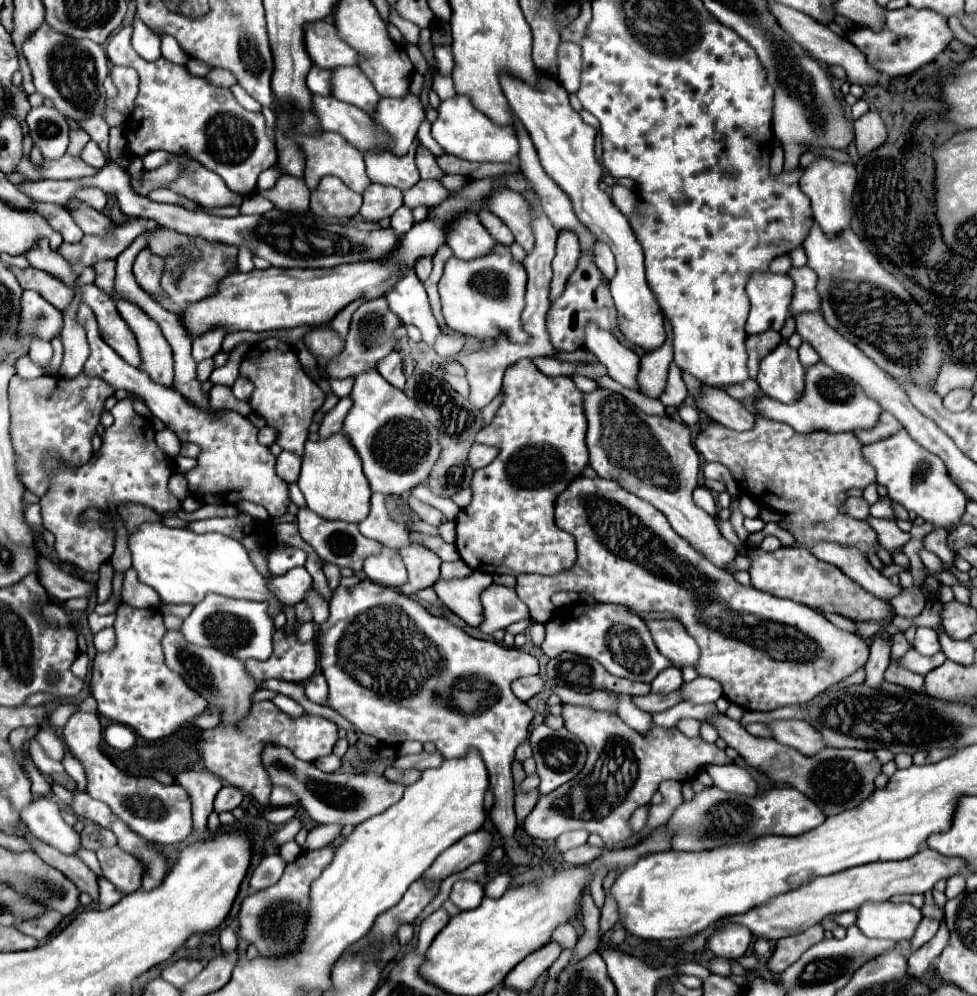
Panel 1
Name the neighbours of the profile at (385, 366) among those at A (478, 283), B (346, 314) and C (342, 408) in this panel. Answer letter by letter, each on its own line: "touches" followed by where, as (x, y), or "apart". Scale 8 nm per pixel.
A: apart
B: apart
C: apart

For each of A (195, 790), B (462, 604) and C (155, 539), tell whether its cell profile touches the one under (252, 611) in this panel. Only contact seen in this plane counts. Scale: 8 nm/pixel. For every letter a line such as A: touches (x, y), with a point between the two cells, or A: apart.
A: apart
B: apart
C: touches (238, 599)

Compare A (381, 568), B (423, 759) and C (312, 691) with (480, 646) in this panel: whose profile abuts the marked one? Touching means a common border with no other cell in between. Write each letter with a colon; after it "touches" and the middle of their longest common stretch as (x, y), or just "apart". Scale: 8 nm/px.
A: touches (380, 584)
B: touches (441, 753)
C: touches (327, 688)

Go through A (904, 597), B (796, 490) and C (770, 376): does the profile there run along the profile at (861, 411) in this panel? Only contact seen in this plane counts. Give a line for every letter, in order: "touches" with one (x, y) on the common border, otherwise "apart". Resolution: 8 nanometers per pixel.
A: apart
B: touches (797, 430)
C: touches (791, 402)

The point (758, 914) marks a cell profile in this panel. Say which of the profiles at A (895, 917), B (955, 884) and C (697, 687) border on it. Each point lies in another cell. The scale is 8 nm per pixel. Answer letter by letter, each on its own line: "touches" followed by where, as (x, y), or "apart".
A: touches (872, 902)
B: touches (954, 874)
C: apart

